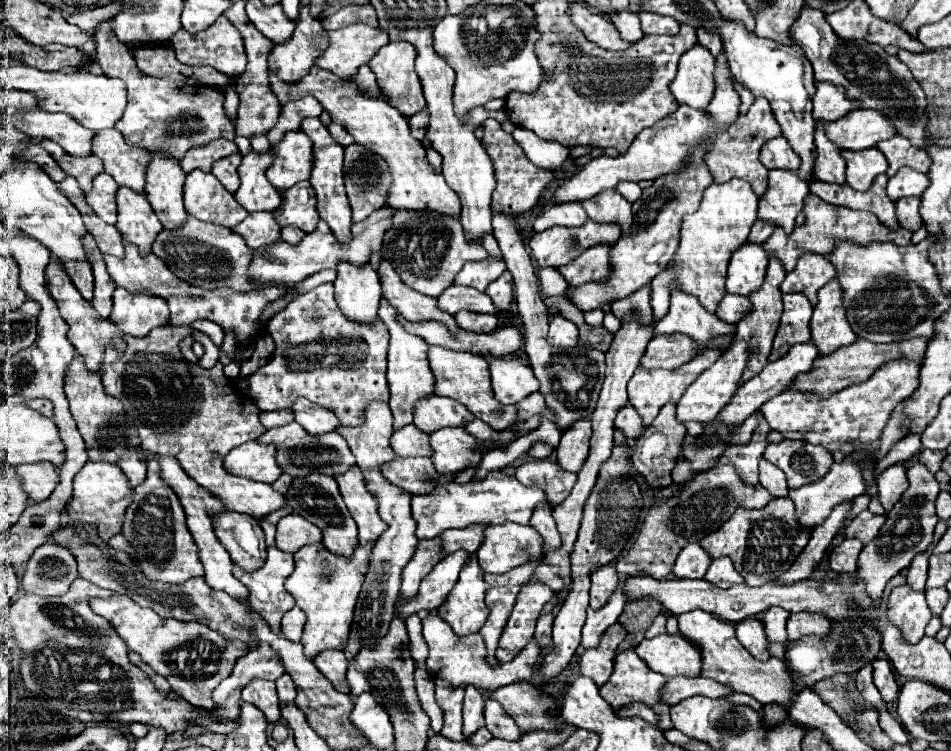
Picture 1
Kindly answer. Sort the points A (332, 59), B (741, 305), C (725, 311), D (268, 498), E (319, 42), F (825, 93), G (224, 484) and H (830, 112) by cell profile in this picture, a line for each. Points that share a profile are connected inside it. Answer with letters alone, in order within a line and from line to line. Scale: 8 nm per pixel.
A
B C
D G
E
F H

